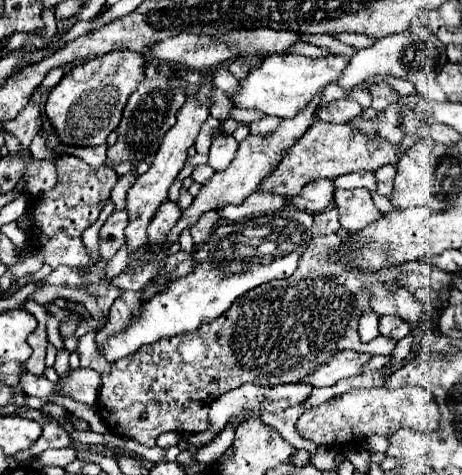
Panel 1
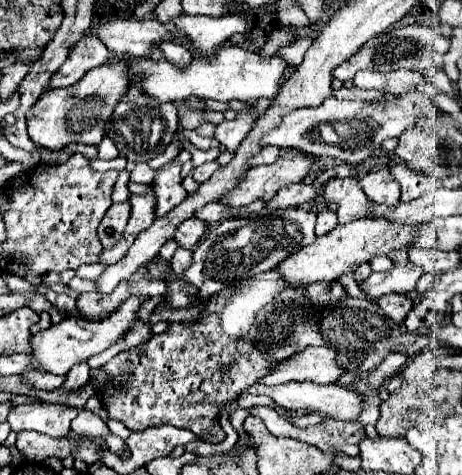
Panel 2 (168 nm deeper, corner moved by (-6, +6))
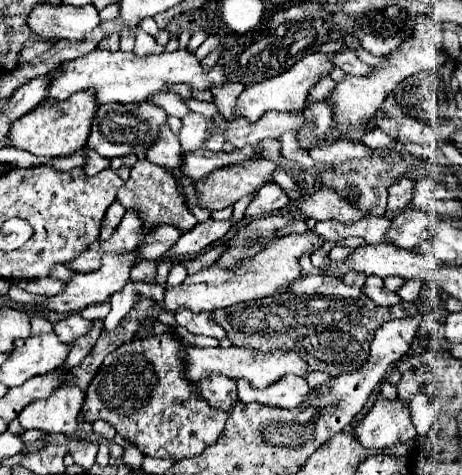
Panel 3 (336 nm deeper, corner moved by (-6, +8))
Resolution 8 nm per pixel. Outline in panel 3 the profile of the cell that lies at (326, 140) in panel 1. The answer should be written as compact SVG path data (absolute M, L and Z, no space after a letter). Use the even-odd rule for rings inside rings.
M249 160L245 164L217 170L207 180L195 184L199 206L207 210L233 206L239 198L255 194L265 182L271 182L277 168L277 162L271 160Z

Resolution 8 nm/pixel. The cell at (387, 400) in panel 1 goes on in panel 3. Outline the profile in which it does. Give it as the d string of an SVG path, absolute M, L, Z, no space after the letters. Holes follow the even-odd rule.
M283 376L283 380L277 380L275 384L263 390L253 390L247 382L239 380L237 390L241 402L259 402L279 408L299 408L303 400L309 400L317 392L301 376Z

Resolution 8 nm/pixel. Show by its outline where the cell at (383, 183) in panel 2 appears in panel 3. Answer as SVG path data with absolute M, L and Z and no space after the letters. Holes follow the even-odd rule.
M401 178L399 182L391 184L391 190L387 190L389 198L387 198L387 210L389 212L397 212L409 206L411 202L411 188L413 188L413 180L411 178Z

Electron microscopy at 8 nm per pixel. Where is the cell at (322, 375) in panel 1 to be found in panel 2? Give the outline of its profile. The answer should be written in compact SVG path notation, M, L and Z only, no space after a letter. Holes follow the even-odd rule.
M309 346L307 350L301 350L291 358L285 358L279 364L275 364L271 372L259 380L259 384L277 386L303 380L311 380L315 384L333 384L341 374L343 370L335 366L335 354L331 354L327 346L325 348Z

